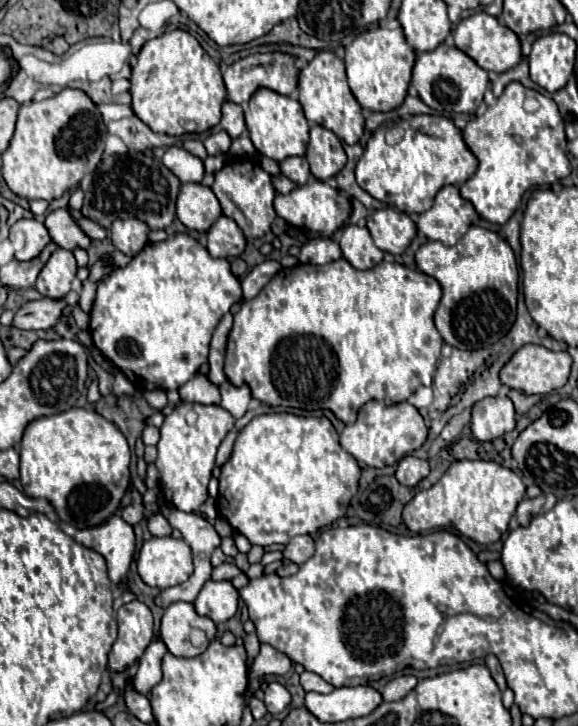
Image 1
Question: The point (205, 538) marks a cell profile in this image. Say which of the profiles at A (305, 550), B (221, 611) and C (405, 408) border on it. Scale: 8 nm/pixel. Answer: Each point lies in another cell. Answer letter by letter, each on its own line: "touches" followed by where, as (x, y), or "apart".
A: apart
B: touches (201, 589)
C: apart

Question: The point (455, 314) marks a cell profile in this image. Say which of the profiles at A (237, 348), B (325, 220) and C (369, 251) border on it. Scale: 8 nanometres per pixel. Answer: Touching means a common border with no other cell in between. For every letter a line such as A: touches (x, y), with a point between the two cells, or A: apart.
A: touches (439, 300)
B: apart
C: apart

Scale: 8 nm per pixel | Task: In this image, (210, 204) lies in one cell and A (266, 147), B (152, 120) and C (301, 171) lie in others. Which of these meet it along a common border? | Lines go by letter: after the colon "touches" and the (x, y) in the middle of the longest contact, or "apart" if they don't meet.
A: apart
B: apart
C: apart

